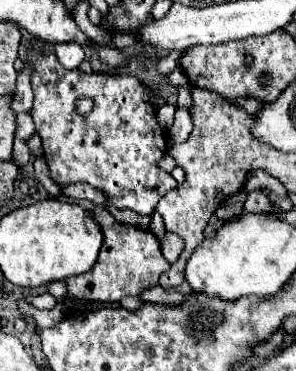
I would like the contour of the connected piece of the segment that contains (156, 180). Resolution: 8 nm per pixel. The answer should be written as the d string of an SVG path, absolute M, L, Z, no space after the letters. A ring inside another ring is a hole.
M53 52L49 54L29 54L35 74L31 78L31 86L35 92L35 104L31 116L37 126L37 134L43 142L43 152L47 166L51 170L51 178L59 186L69 186L77 182L87 182L109 196L109 204L117 208L129 208L139 214L153 214L157 200L167 194L171 188L177 186L175 178L169 172L157 168L157 160L167 150L167 132L159 126L155 118L155 106L149 104L151 88L145 88L135 76L131 74L83 74L77 70L67 70L59 64ZM79 96L89 96L95 102L91 114L81 116L75 110L75 100Z

